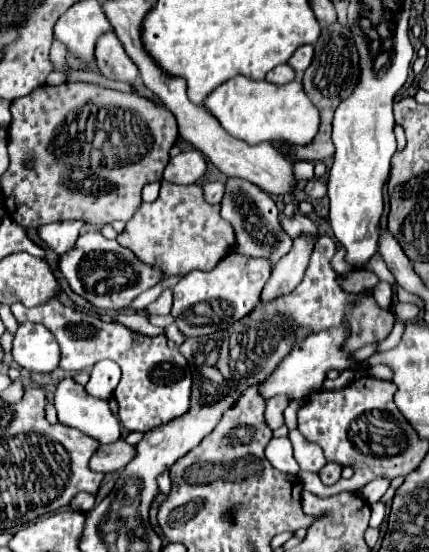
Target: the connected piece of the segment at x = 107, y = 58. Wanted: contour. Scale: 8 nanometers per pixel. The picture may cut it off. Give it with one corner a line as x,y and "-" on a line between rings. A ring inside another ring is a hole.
106,31
98,37
94,57
96,57
96,65
104,77
126,81
126,83
134,83
134,79
138,77
136,63
128,57
128,53
124,51
124,47
114,31

